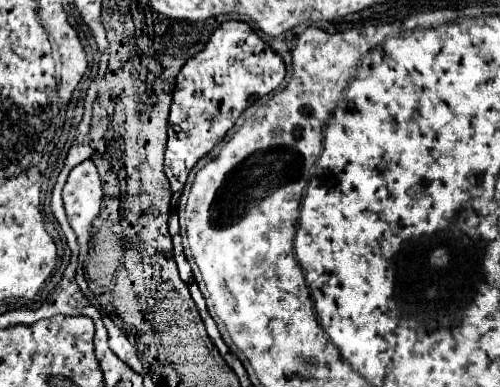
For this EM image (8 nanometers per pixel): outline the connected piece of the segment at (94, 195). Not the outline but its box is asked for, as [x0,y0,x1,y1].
[62,159,104,261]

